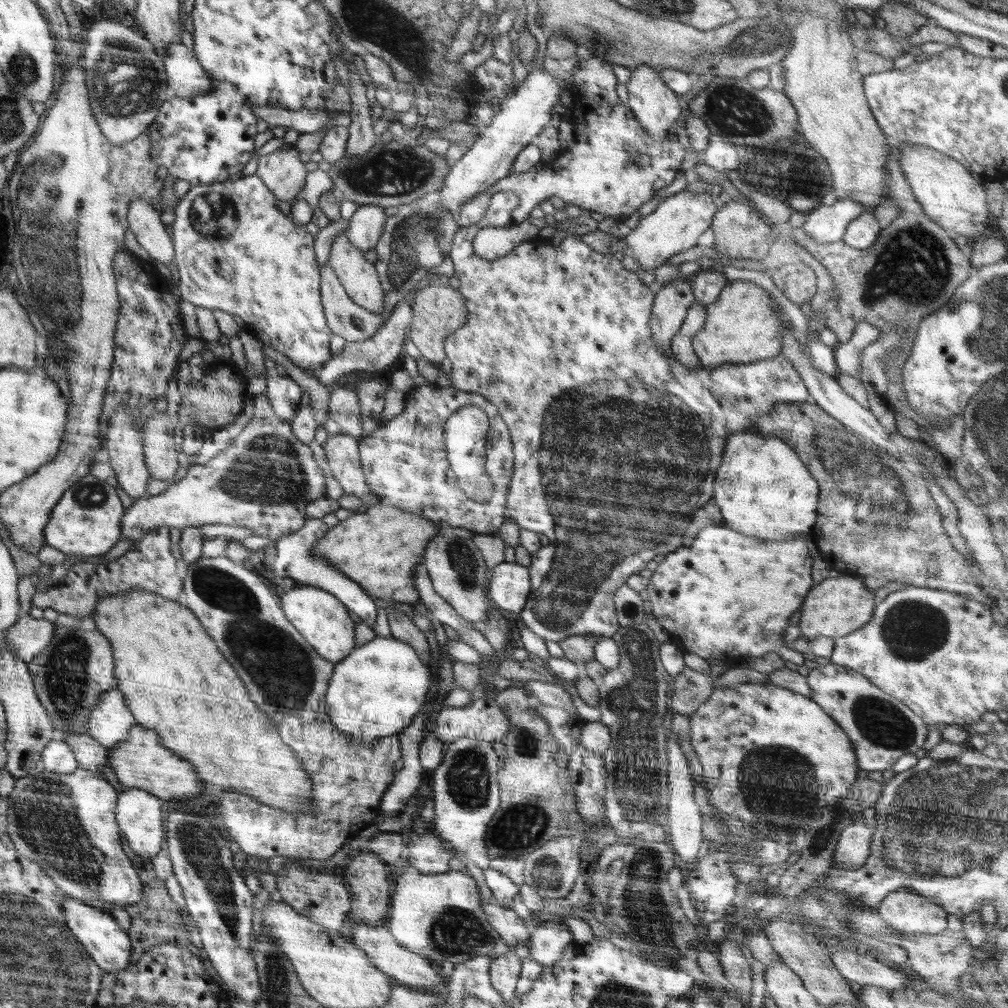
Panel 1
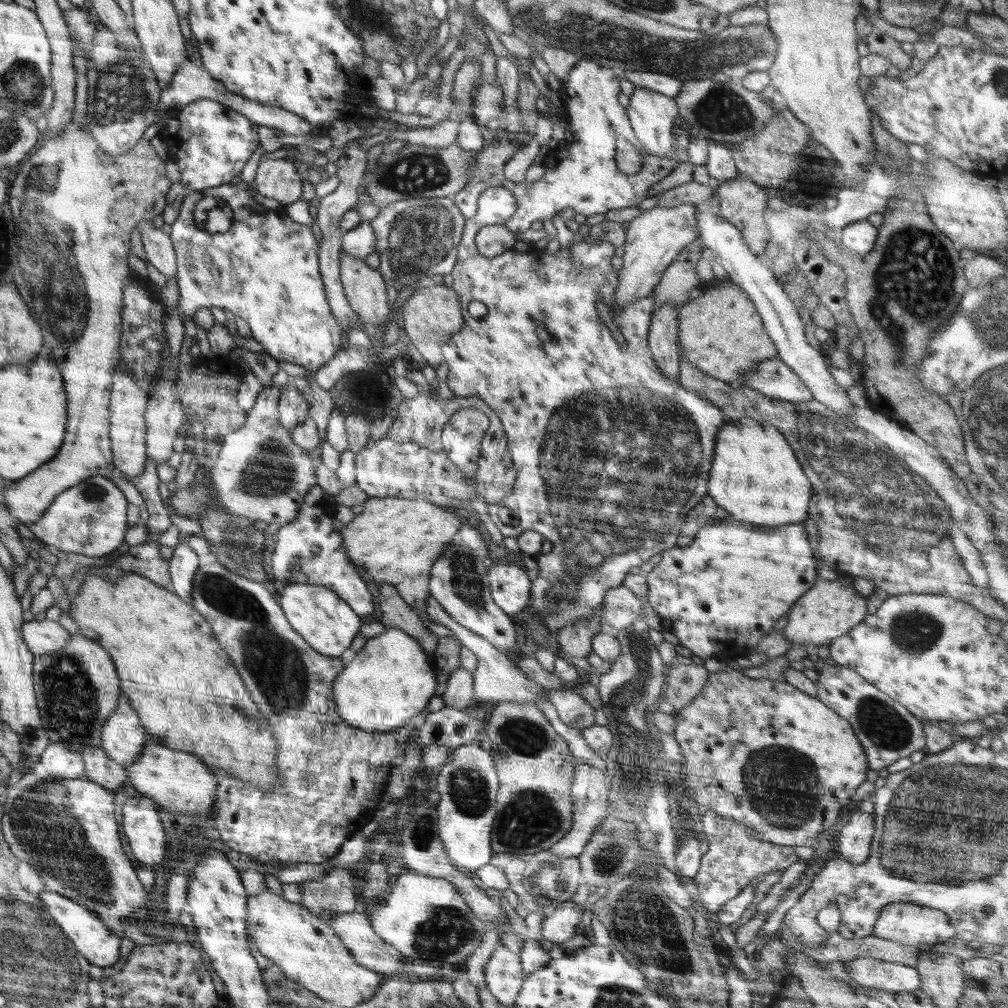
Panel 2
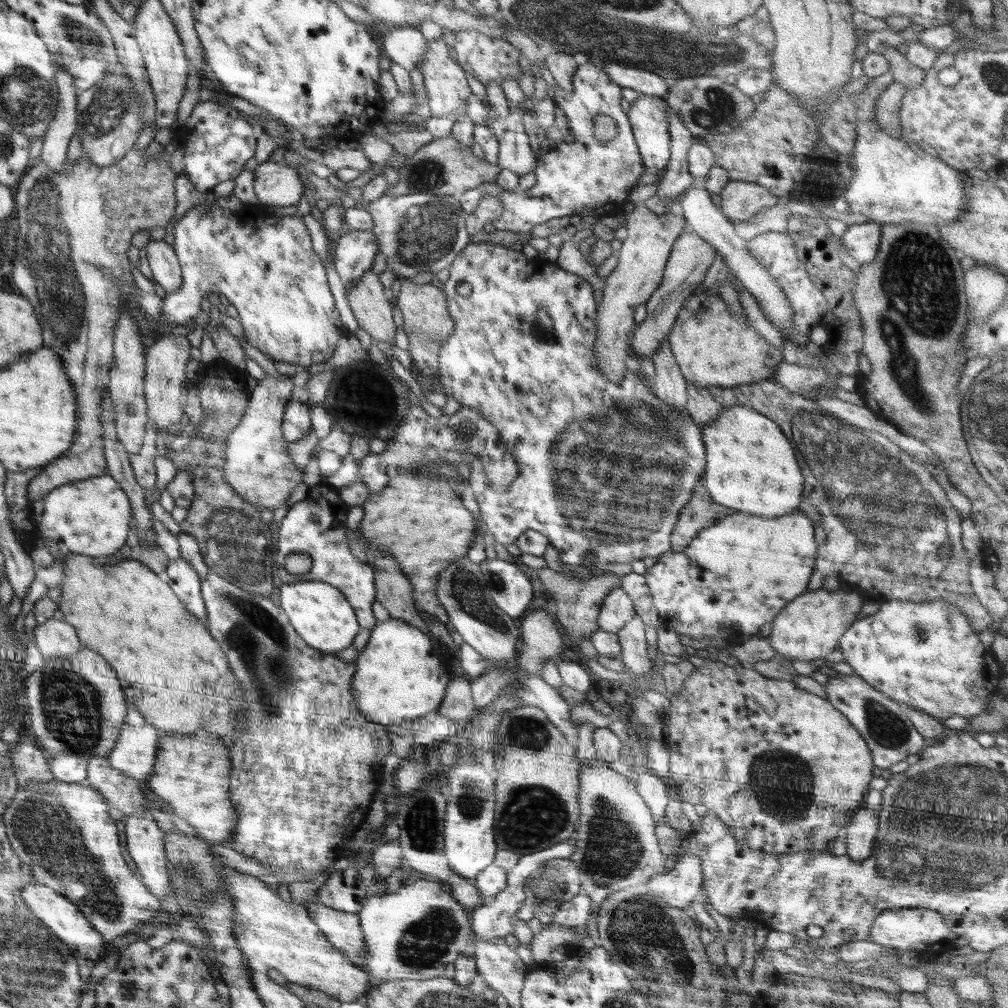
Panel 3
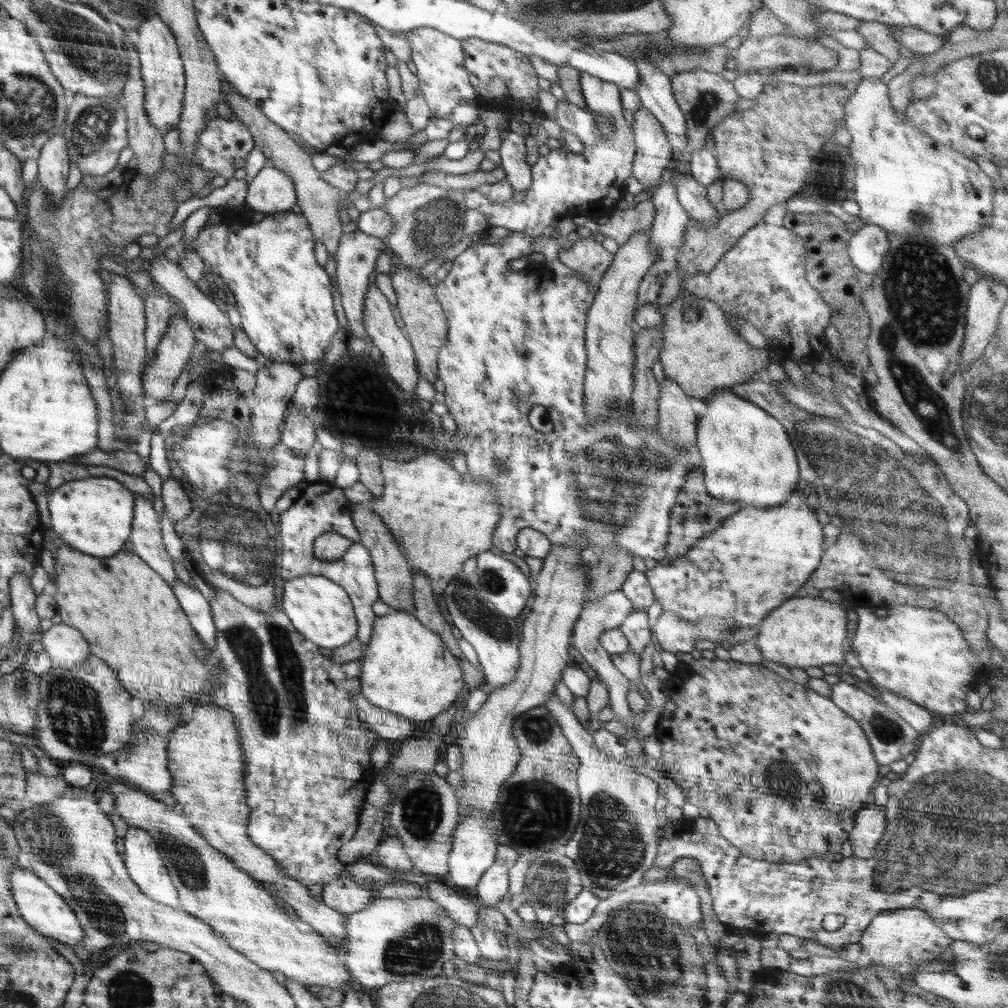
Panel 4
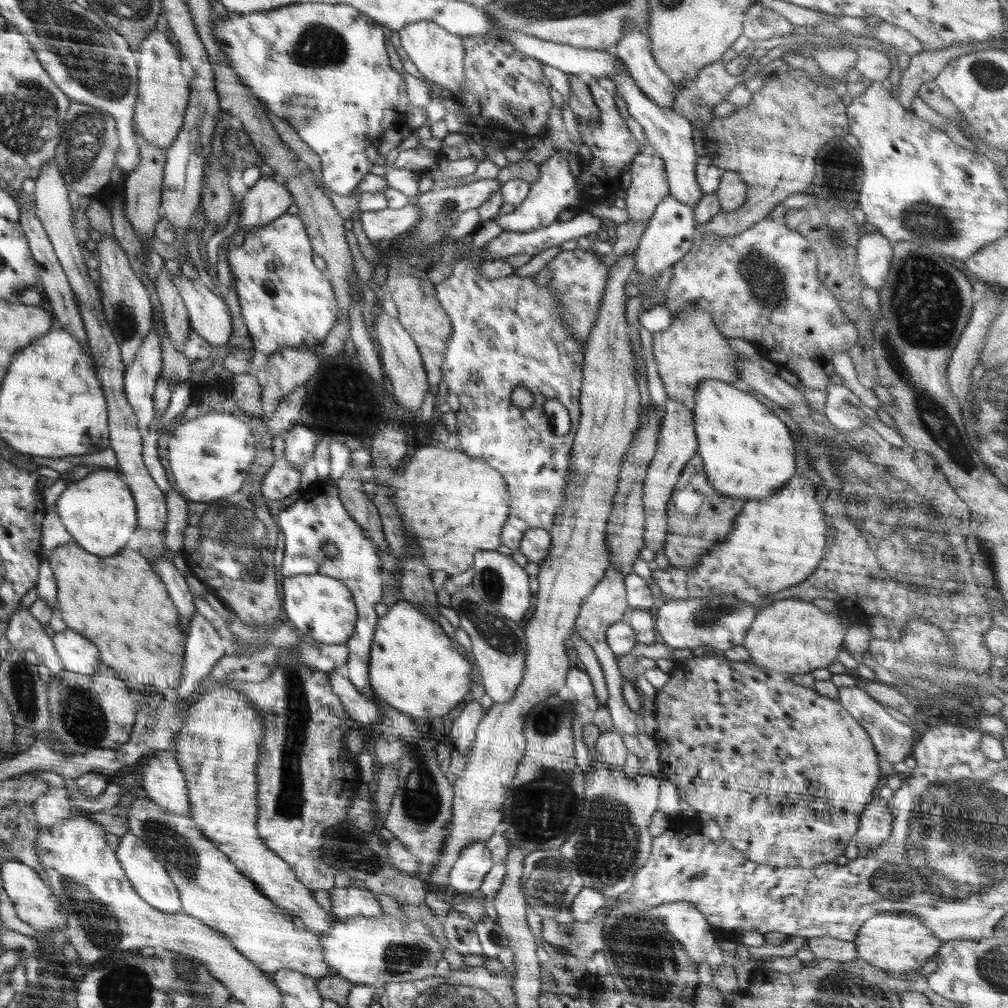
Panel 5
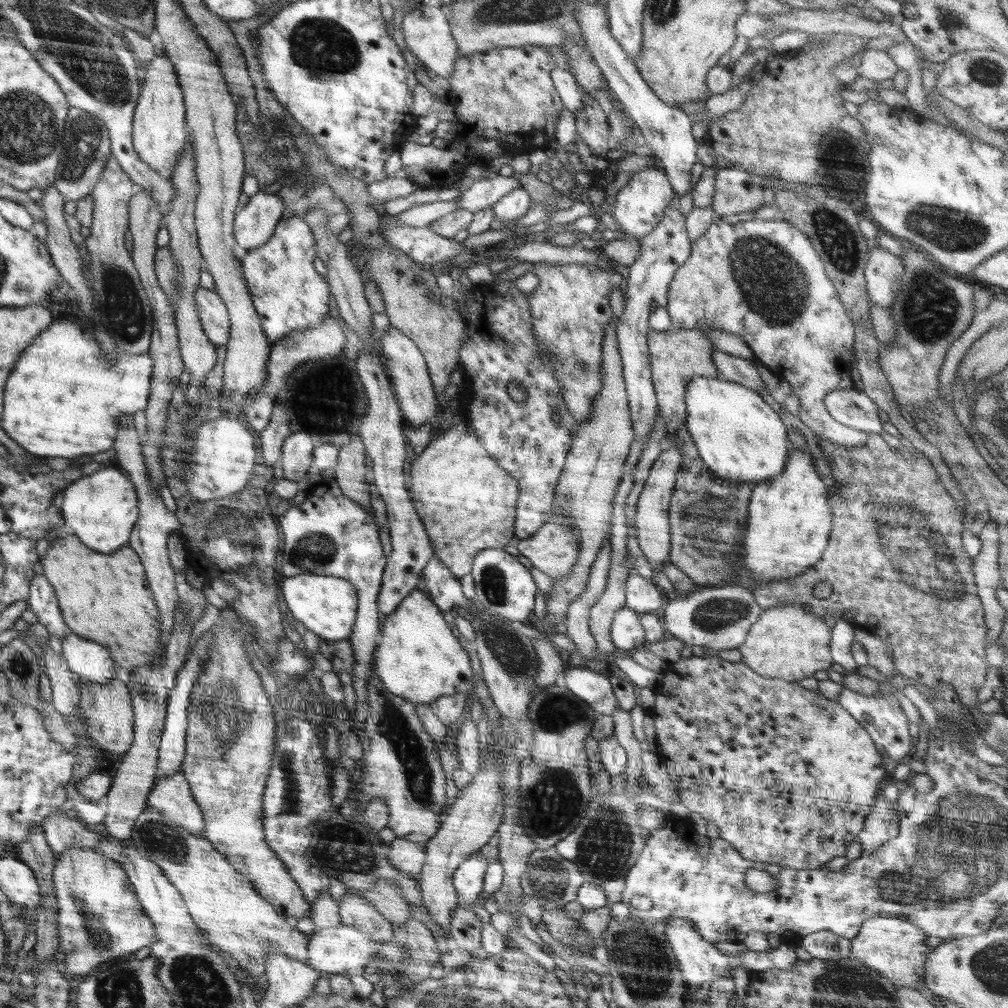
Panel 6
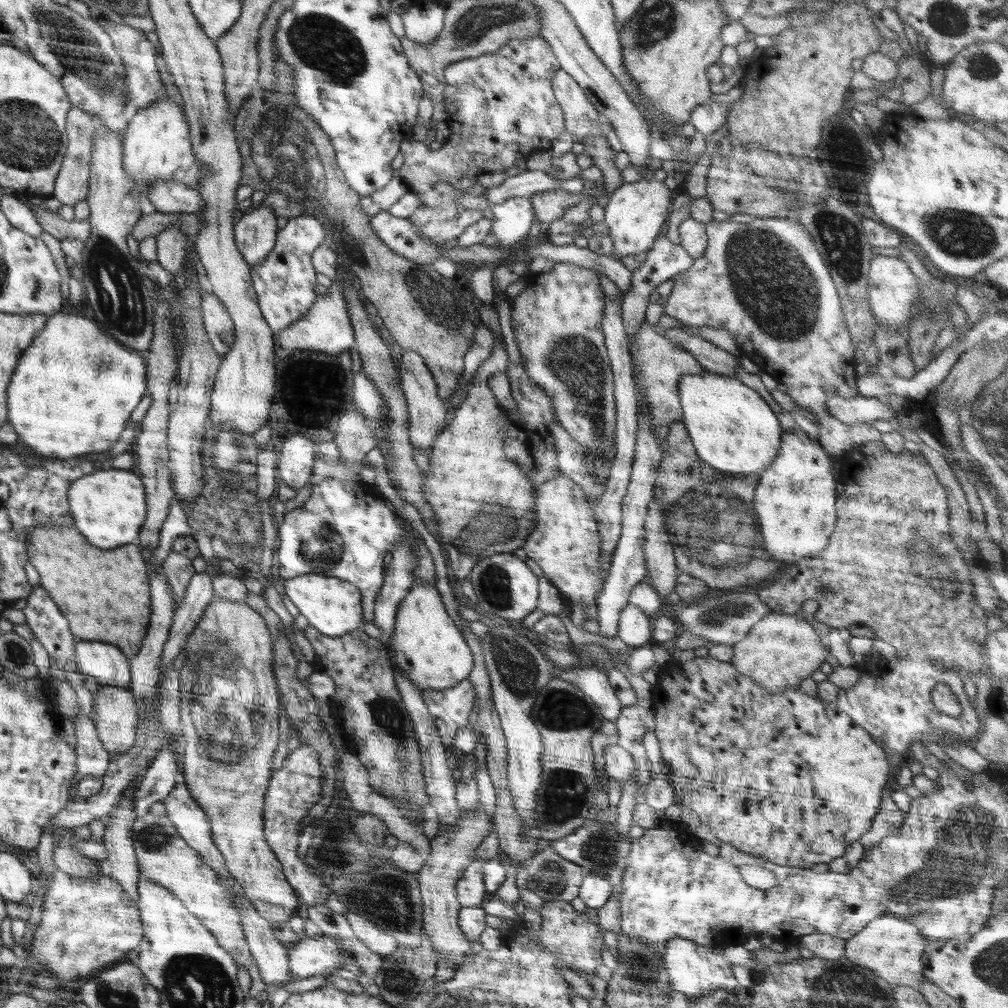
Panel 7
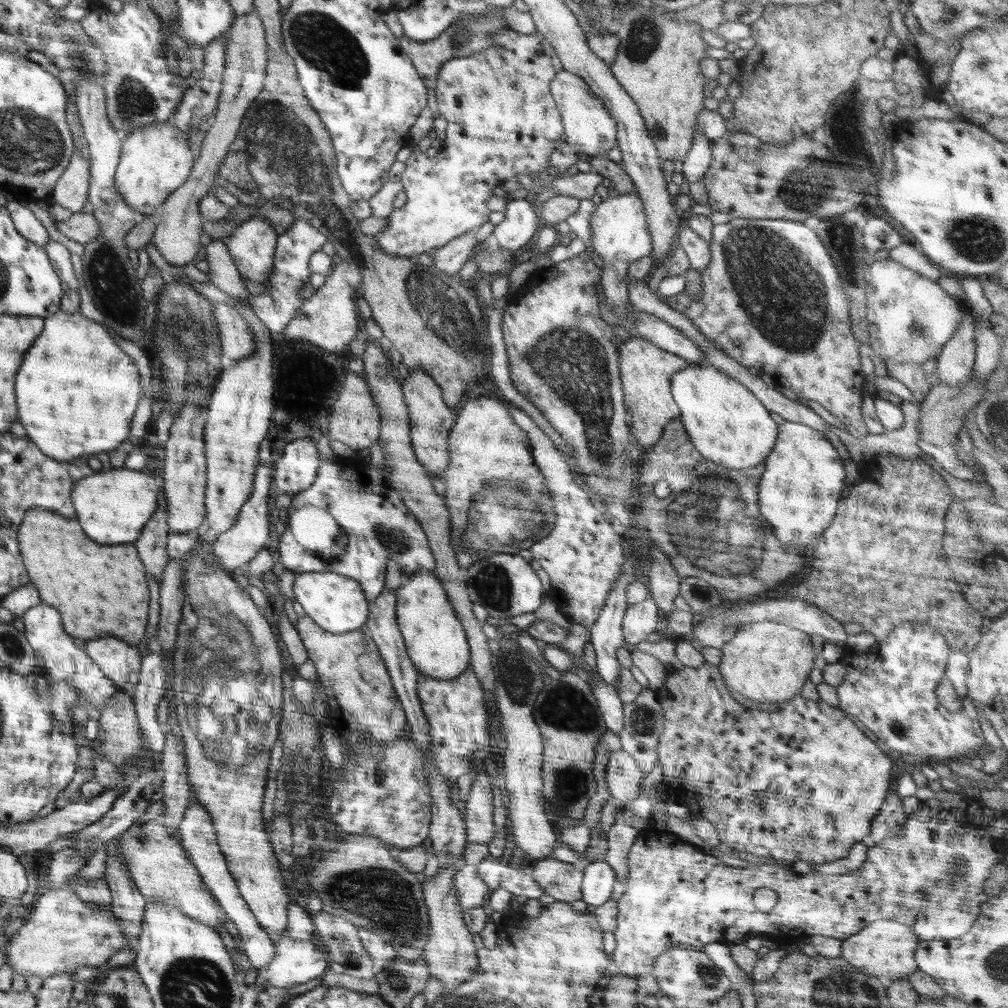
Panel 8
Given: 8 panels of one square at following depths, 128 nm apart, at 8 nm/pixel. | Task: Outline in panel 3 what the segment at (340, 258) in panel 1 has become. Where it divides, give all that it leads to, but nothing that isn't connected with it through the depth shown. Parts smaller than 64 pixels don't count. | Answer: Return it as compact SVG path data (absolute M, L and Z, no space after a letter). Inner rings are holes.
M372 270L366 272L350 290L346 290L346 298L359 328L365 330L375 344L387 342L394 348L397 327L392 318L390 301L384 295L378 277Z

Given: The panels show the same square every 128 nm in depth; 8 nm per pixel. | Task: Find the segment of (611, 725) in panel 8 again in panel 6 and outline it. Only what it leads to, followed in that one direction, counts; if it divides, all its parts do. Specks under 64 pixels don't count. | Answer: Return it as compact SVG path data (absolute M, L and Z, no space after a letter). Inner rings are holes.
M590 665L566 670L564 680L575 696L600 715L612 715L619 708L608 675L595 672Z

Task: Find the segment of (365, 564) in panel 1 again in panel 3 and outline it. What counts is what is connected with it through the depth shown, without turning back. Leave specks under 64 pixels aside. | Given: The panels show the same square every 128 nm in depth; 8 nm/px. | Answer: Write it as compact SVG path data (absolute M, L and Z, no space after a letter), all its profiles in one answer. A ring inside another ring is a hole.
M436 467L420 470L418 474L413 475L414 477L398 475L392 478L382 491L372 493L362 505L364 515L358 526L374 551L386 549L399 562L401 572L409 577L414 588L416 609L437 616L441 623L448 623L450 618L438 599L436 585L441 573L446 571L448 566L467 555L468 548L476 538L476 517L462 504L462 500L454 494L447 481L444 479L442 482L442 476Z

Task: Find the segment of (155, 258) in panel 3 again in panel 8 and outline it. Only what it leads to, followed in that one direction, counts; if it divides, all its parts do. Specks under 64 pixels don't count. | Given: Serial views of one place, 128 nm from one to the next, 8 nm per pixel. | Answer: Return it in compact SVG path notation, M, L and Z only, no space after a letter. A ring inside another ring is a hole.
M212 304L212 313L218 327L221 363L232 366L254 354L254 337L248 321L230 305Z

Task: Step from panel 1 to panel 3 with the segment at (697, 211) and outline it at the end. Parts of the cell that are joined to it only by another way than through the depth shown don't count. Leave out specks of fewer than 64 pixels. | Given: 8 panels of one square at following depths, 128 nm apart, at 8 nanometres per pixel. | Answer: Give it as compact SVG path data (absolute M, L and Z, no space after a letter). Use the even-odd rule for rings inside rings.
M639 202L627 216L627 232L617 253L618 264L606 278L604 293L597 305L596 332L599 334L594 343L597 368L614 384L620 384L628 373L628 344L631 342L632 331L636 329L635 309L650 300L652 293L660 286L674 241L678 235L689 229L681 212L676 215L665 212L656 216L653 213Z

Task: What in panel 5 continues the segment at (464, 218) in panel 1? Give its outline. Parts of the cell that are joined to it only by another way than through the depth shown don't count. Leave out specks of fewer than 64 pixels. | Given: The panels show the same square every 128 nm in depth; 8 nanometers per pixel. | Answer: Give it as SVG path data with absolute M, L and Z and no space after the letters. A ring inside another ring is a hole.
M592 78L589 90L594 103L599 109L599 124L594 127L586 127L582 120L578 120L580 136L583 144L590 148L594 155L590 168L582 170L580 176L575 178L570 172L568 161L558 154L550 157L539 168L540 178L532 182L525 200L517 206L513 212L496 216L496 224L504 231L526 233L540 228L545 228L558 220L558 215L564 208L572 206L588 206L601 201L610 201L621 192L625 182L624 170L631 165L632 160L638 155L639 142L632 137L627 128L627 122L619 115L614 103L617 87L609 78Z

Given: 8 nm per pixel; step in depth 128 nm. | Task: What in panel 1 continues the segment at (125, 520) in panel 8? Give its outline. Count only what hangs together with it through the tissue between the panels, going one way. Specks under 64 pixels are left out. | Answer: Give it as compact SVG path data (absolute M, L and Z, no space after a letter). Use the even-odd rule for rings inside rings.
M91 473L78 479L53 508L45 526L46 544L70 556L84 554L86 557L95 557L104 554L120 540L122 516L125 513L116 490Z

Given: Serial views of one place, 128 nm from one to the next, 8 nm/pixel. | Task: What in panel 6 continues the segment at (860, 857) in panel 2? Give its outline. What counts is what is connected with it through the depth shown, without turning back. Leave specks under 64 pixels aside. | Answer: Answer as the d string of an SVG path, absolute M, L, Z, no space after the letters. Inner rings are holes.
M878 796L870 814L864 820L864 828L858 834L857 841L862 850L874 851L888 838L899 833L898 811L896 802Z

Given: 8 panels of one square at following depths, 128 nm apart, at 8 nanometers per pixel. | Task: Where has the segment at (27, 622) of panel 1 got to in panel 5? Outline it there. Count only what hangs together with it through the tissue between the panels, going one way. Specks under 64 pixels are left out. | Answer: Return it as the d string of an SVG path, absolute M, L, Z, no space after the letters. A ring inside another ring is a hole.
M66 629L56 633L52 641L64 670L86 675L97 672L98 664L102 663L100 649L82 634Z

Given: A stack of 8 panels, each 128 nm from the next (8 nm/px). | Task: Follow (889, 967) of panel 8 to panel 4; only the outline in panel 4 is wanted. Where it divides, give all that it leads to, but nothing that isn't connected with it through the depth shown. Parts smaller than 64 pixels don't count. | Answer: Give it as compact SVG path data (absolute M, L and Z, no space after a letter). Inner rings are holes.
M910 908L895 911L879 912L857 942L862 946L865 955L870 961L882 966L894 966L896 964L922 965L933 960L944 952L952 943L952 938L944 934L923 910Z

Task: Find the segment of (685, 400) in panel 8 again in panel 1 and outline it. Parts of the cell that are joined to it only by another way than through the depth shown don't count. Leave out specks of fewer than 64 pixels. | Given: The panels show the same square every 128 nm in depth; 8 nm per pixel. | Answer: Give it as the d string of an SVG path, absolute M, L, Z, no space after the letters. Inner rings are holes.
M756 430L742 431L730 435L722 455L722 464L718 468L713 482L713 501L718 504L723 520L736 532L766 538L766 540L788 540L796 534L808 534L816 523L818 510L819 486L816 479L801 458L790 445L780 437L762 435Z

